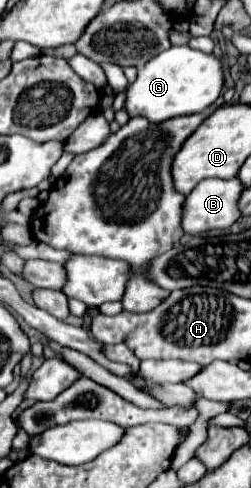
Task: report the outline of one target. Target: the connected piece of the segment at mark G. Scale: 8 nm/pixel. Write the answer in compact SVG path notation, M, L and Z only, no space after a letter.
M171 46L157 54L141 70L133 84L129 84L125 108L129 116L145 116L151 122L163 122L175 116L197 114L209 108L225 86L223 62L215 54L203 54L189 46Z

